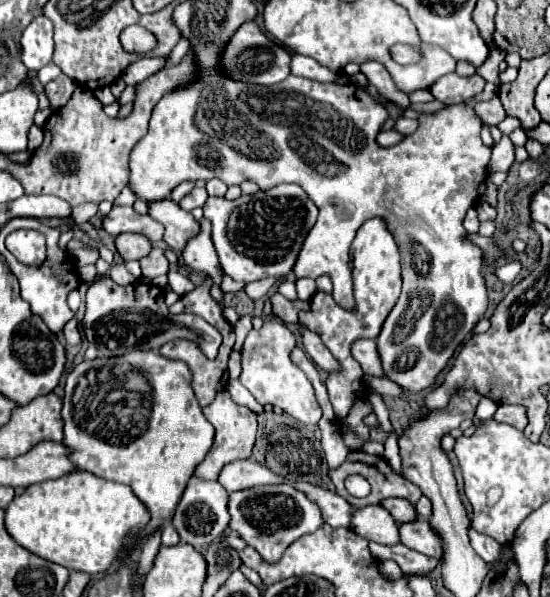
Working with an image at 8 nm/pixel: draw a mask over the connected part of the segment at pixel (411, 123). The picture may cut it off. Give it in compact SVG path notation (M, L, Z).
M400 117L396 121L396 125L394 125L394 129L398 129L398 133L402 133L402 135L414 133L416 127L418 127L418 121L416 119L406 119L406 117Z

